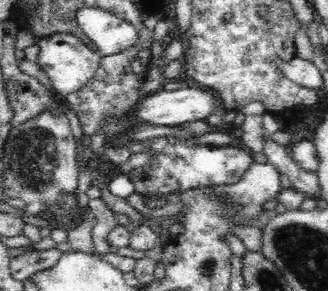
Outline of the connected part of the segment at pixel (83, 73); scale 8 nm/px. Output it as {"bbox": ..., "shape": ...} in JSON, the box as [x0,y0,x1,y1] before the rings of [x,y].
{"bbox":[37,33,102,98],"shape":[[[55,33],[39,38],[39,60],[37,66],[53,81],[51,94],[62,98],[83,88],[99,69],[102,54],[95,52],[74,34]]]}

